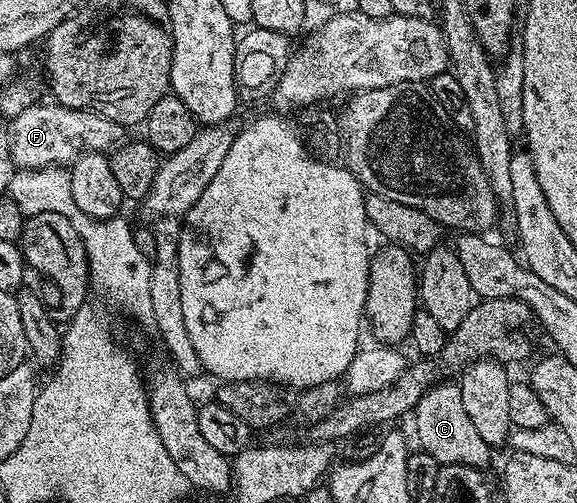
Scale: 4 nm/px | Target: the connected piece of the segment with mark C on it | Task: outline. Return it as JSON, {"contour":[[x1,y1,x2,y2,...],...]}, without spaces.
{"contour":[[437,383,422,395,414,410,416,417,416,437,420,440,419,448,428,453,441,465,475,465,487,466,493,450,478,435,466,407,462,407,462,391,456,383]]}

